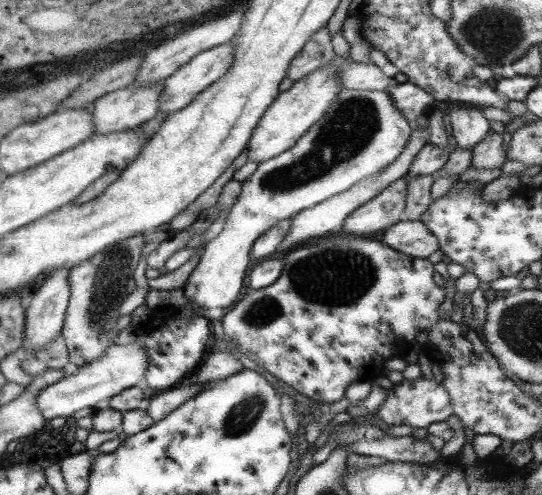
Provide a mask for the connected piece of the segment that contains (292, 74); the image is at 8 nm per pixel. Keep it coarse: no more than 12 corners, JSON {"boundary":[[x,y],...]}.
{"boundary":[[326,27],[311,34],[288,63],[294,82],[336,56]]}

